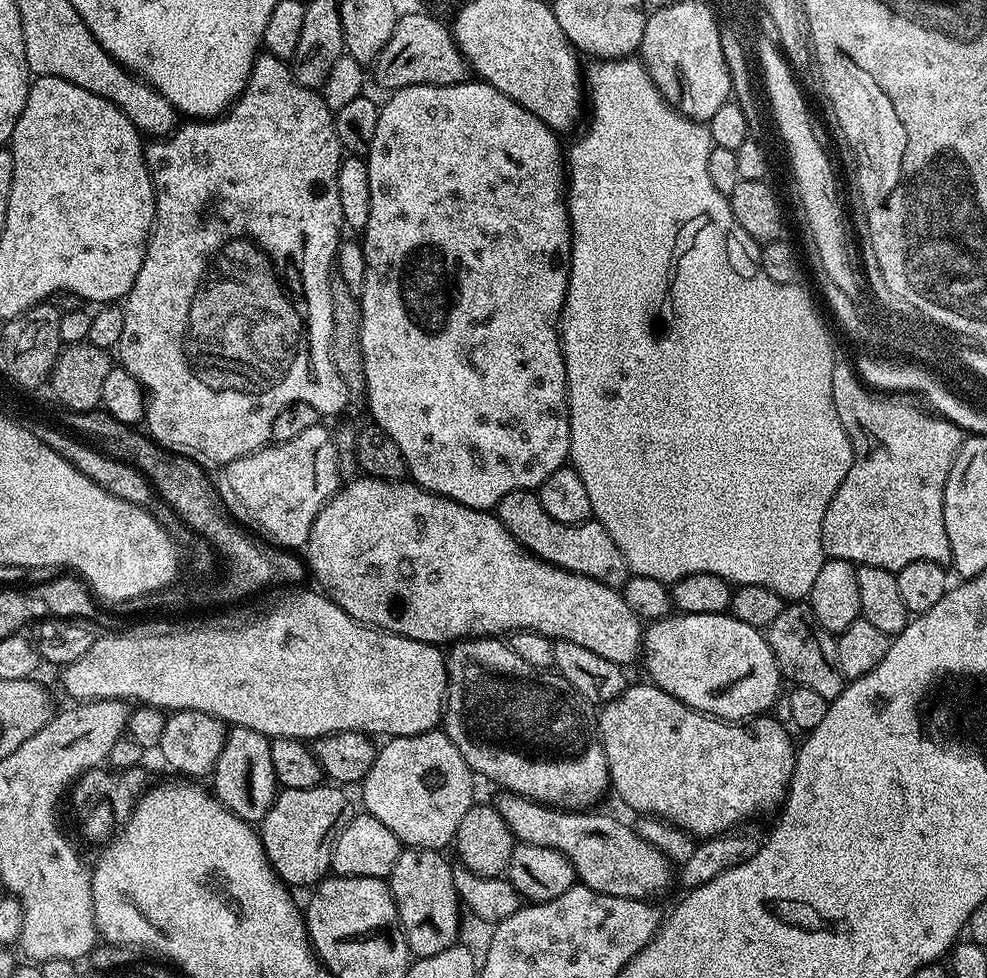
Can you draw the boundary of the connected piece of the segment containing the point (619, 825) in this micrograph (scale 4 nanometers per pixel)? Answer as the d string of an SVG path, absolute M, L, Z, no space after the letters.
M500 795L504 796L494 800L494 807L510 826L513 837L521 844L546 846L566 854L579 883L590 890L631 900L648 900L667 890L671 864L661 852L638 838L631 823L623 824L618 817L597 810L565 810L538 804L527 796Z

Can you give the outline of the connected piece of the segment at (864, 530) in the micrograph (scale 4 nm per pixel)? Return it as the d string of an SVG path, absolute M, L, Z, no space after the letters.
M836 363L832 371L832 389L834 390L834 410L838 410L838 418L850 438L852 465L842 482L842 486L838 486L830 506L826 506L826 518L822 518L822 546L824 547L825 557L833 560L849 560L850 563L857 566L861 564L878 566L895 573L900 572L902 566L910 566L910 562L922 562L923 560L926 562L938 562L945 566L951 565L950 538L946 538L946 522L942 514L942 506L944 505L946 478L950 474L950 466L954 466L954 458L957 450L962 446L966 435L965 431L958 427L954 421L948 421L944 416L933 414L928 410L923 412L918 405L911 404L908 401L911 399L905 398L903 395L873 392L873 389L860 380L855 367L851 363Z

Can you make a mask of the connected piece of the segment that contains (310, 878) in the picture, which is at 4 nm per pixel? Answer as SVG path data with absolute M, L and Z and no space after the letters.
M321 782L306 790L286 788L277 791L275 802L264 815L264 819L259 821L260 841L268 856L268 863L276 869L277 876L293 889L311 889L332 872L332 851L342 830L352 821L354 815L352 804L344 792L347 791L343 787L333 786L328 782Z

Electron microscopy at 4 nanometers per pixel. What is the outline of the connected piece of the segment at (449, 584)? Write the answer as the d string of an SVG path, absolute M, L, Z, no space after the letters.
M360 474L356 480L348 480L314 518L307 552L307 571L316 575L328 599L369 628L437 646L469 638L537 632L553 642L569 640L586 646L586 650L621 666L637 663L642 656L642 621L626 606L623 591L547 564L521 548L491 511L462 506L407 479L379 480Z

